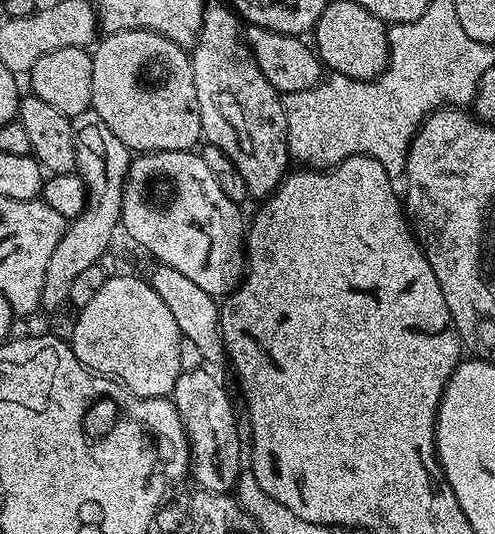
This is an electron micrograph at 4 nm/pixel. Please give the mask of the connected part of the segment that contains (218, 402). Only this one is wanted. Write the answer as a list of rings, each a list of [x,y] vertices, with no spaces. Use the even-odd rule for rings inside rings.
[[[212,369],[182,370],[175,380],[171,395],[173,407],[179,412],[189,441],[191,478],[200,489],[216,494],[228,494],[243,471],[241,464],[241,434],[237,431],[237,414],[225,386],[212,374]]]

